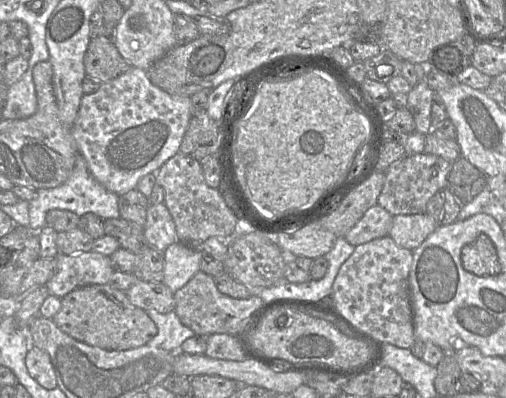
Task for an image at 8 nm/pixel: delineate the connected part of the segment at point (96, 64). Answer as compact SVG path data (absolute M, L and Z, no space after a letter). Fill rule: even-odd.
M105 36L91 38L84 55L86 75L110 81L132 68L119 53L112 40Z

